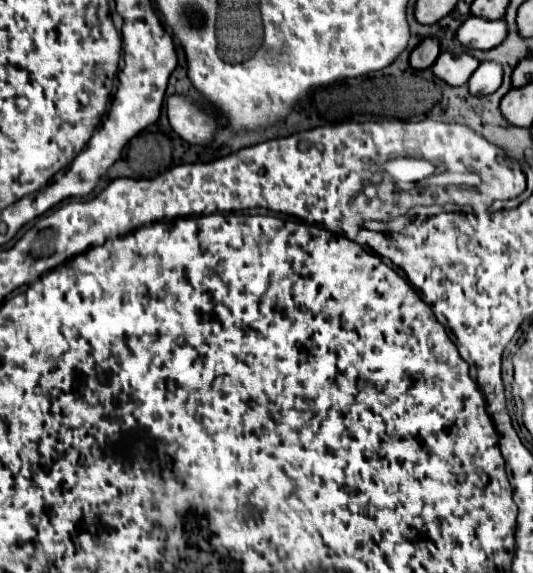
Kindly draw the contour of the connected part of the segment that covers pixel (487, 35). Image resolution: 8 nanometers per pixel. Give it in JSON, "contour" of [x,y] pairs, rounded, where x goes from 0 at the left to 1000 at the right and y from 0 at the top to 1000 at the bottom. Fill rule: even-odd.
{"contour":[[[891,28],[872,35],[872,42],[865,42],[865,49],[857,49],[854,56],[854,70],[884,87],[921,87],[936,80],[947,70],[947,63],[951,63],[947,35],[921,38]]]}

